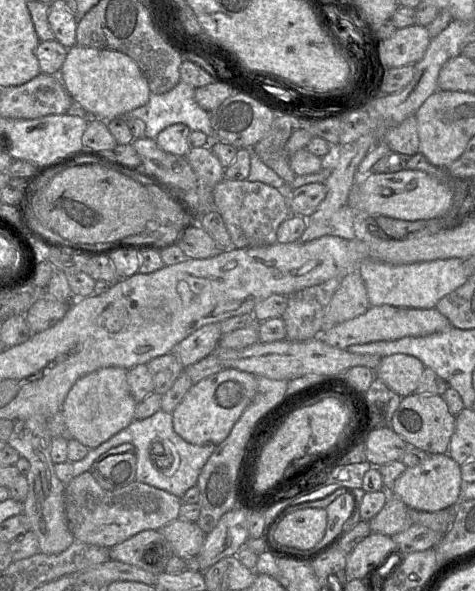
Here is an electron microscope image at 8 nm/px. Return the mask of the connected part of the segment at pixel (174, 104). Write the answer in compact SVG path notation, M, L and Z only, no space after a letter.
M180 81L173 89L162 94L150 94L148 102L131 110L122 116L117 118L126 120L132 118L139 118L146 124L145 137L155 138L163 129L166 127L176 124L183 123L187 125L191 131L201 131L210 138L211 141L218 141L214 139L214 131L211 125L210 113L201 108L195 100L195 87Z

